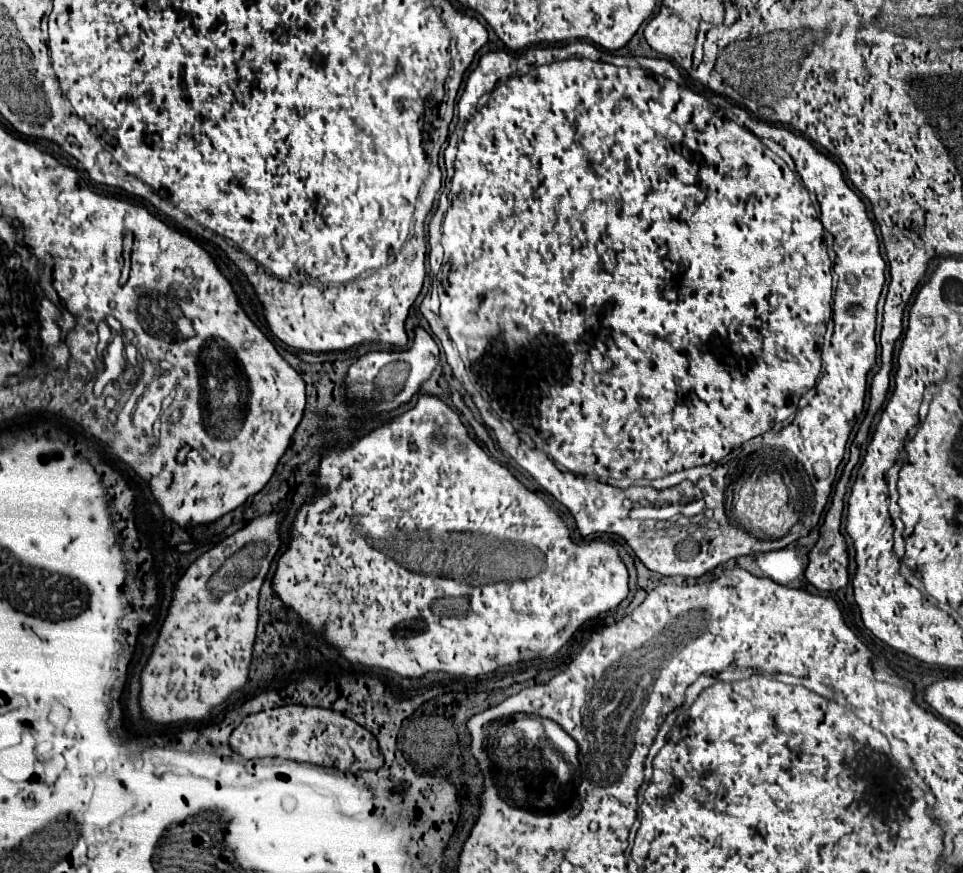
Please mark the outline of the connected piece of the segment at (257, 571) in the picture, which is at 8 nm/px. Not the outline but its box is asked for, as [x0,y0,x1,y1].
[140,510,286,724]

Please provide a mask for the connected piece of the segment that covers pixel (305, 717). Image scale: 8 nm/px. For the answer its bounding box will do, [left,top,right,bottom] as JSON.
[230,706,384,772]

